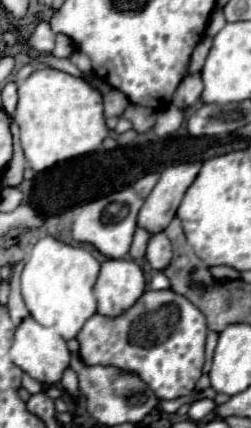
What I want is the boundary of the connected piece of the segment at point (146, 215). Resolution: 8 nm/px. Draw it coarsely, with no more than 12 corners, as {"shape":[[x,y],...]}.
{"shape":[[202,163],[166,167],[136,217],[150,235],[174,219]]}

